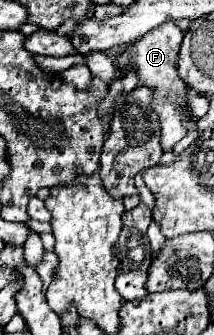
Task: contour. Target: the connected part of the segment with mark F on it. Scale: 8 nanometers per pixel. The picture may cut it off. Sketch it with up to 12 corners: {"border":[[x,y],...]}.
{"border":[[173,20],[117,56],[121,78],[153,90],[163,152],[187,136],[187,86],[183,32]]}

